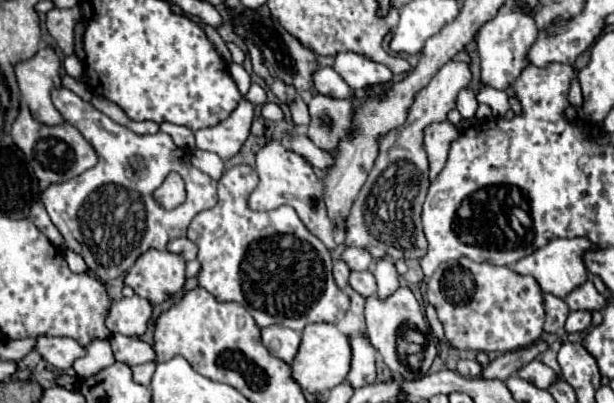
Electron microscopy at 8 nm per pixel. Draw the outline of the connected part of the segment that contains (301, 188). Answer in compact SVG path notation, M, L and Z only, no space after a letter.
M269 142L269 144L265 144L265 148L261 148L257 152L255 170L259 174L259 186L249 198L249 206L253 210L275 210L275 208L287 204L287 206L295 208L297 216L307 226L307 230L311 234L315 234L329 250L333 250L337 246L333 240L335 224L329 218L325 202L323 202L323 182L315 176L313 168L307 166L307 162L303 162L303 158L299 158L295 152L287 150L281 142Z

